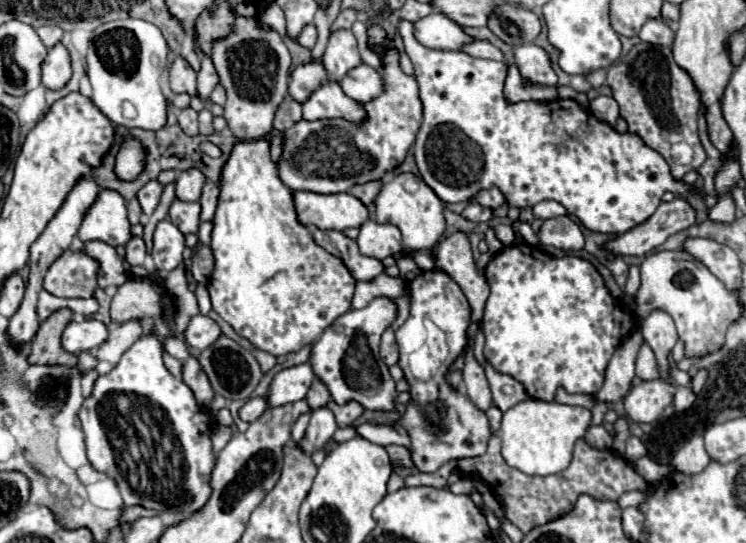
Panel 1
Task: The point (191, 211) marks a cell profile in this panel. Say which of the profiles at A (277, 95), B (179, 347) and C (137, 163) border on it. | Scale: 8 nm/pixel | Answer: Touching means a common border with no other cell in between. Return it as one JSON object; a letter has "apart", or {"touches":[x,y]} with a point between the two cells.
{"A":"apart","B":"apart","C":"apart"}

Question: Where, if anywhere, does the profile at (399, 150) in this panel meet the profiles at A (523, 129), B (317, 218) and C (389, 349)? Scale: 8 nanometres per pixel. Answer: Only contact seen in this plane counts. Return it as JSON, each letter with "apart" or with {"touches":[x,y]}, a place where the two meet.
{"A":{"touches":[422,111]},"B":{"touches":[319,192]},"C":"apart"}

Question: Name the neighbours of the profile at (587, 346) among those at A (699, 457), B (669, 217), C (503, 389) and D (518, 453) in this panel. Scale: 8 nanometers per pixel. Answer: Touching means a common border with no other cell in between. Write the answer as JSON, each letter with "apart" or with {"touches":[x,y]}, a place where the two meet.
{"A":"apart","B":"apart","C":{"touches":[510,376]},"D":{"touches":[540,399]}}

